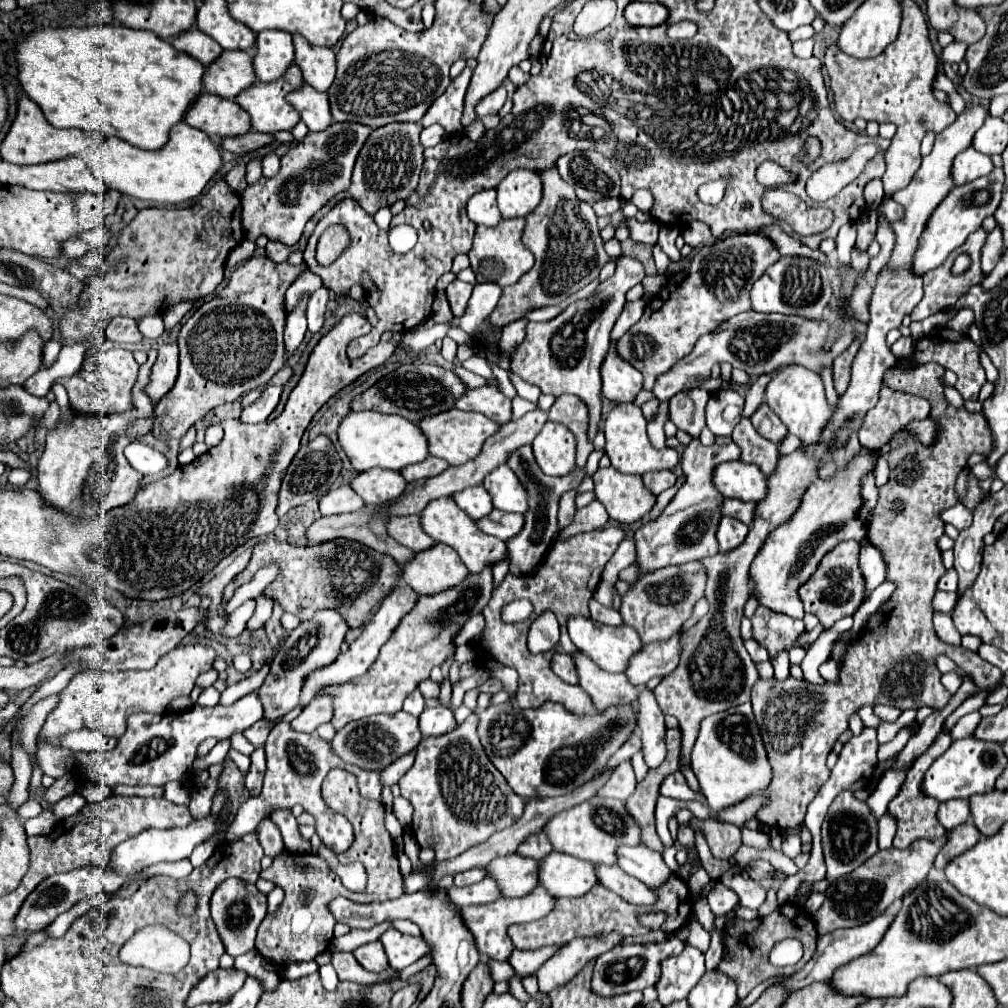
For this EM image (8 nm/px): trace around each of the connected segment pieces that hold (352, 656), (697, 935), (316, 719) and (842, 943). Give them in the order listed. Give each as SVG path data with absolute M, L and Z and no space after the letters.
M400 585L396 587L384 601L382 605L378 607L378 611L374 613L374 617L370 619L368 625L364 625L360 637L350 645L350 649L346 653L340 653L338 659L332 663L332 665L326 665L326 667L320 667L318 671L312 671L308 677L306 677L306 683L302 685L302 693L300 693L300 707L304 709L316 695L320 689L328 687L328 685L338 685L338 683L346 683L350 679L356 679L360 675L364 675L368 671L368 667L376 661L378 657L378 649L388 641L388 637L392 635L392 631L396 629L396 625L400 623L400 619L414 607L418 595L414 591L410 591L410 587L406 585Z
M692 919L689 923L690 935L688 936L687 943L698 947L700 951L706 953L709 948L710 935L706 932L702 925L697 920Z
M322 695L318 699L314 699L294 721L292 721L292 727L296 731L302 731L302 733L314 733L318 725L322 723L328 723L334 715L334 707L332 707L332 699L330 695Z
M890 907L890 909L886 909L882 915L878 915L876 919L872 919L870 923L864 923L864 925L858 925L858 927L852 927L852 929L836 929L836 931L832 931L832 933L820 935L820 937L818 937L818 945L816 945L814 957L806 963L804 969L800 969L800 971L794 973L792 977L788 977L782 985L788 987L788 989L802 989L802 987L806 987L806 985L810 985L810 983L830 979L838 967L850 963L850 961L856 959L856 957L862 957L862 955L870 953L870 951L882 941L882 935L886 933L886 927L890 927L890 923L894 921L894 915L896 915L896 909Z

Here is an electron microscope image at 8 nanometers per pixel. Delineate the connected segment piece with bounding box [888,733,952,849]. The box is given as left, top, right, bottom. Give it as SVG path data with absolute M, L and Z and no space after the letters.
M950 733L938 735L938 739L932 743L932 747L926 753L922 753L920 759L914 763L912 771L908 771L908 775L906 775L906 779L904 779L898 795L890 801L888 813L896 819L896 827L898 827L896 829L896 837L894 837L894 847L896 849L906 849L916 839L936 839L936 837L942 837L946 833L946 829L936 819L936 811L938 811L940 803L934 801L934 799L930 799L928 795L922 795L922 779L924 779L926 771L930 769L930 765L950 747L950 743L952 743Z

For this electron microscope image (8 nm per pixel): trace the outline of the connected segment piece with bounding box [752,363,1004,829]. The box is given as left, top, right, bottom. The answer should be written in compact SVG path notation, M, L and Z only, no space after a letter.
M926 363L922 367L916 367L914 371L894 371L894 367L892 367L884 375L884 383L890 389L910 391L910 393L926 397L932 405L930 415L932 415L932 419L938 421L942 431L938 435L938 441L932 447L922 447L918 441L914 443L914 439L898 439L892 443L892 451L888 455L888 459L890 459L888 465L890 465L892 473L890 473L890 481L886 483L886 487L880 489L878 507L874 511L872 523L868 525L868 541L884 553L884 559L888 563L888 579L896 581L898 589L886 603L880 605L878 613L874 613L870 617L864 635L858 641L854 641L854 645L846 653L846 659L840 667L840 685L834 685L834 683L812 685L808 681L798 681L794 677L788 677L782 683L776 679L770 679L770 681L758 679L756 685L752 687L752 707L754 707L756 723L760 727L762 739L766 741L768 759L774 767L774 779L772 779L770 787L766 791L762 791L764 795L770 797L770 803L764 809L760 809L760 813L758 813L758 821L768 827L796 829L804 823L808 803L814 799L814 795L818 793L822 783L826 783L826 779L830 777L830 769L826 767L826 757L832 751L832 745L840 737L840 733L844 733L848 729L848 717L852 713L856 713L862 705L870 705L870 707L872 705L892 705L902 711L904 709L920 709L924 705L930 705L938 711L948 703L950 695L942 687L940 671L934 665L936 655L940 655L940 653L950 655L950 659L954 663L982 663L982 673L988 673L988 689L994 689L1002 683L1004 673L1000 669L986 663L978 653L972 653L964 647L952 647L952 645L942 643L936 637L934 627L932 627L932 611L934 611L932 597L936 593L938 579L946 573L942 559L940 559L940 551L936 547L936 541L944 533L944 523L938 519L938 513L948 507L954 507L958 503L956 479L966 469L968 457L972 453L986 453L992 449L992 435L990 435L984 415L970 413L964 407L958 409L958 407L950 405L944 397L942 385L938 383L938 377L942 377L942 375L944 375L944 367L938 367L936 363Z

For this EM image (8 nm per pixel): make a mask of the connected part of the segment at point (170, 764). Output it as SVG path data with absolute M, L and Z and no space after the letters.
M256 693L244 695L234 705L214 705L202 707L192 705L182 713L138 713L130 715L126 721L124 735L118 737L114 751L106 753L76 753L76 771L94 783L108 787L114 785L166 785L170 781L180 781L192 773L192 763L196 759L196 747L208 739L228 739L236 731L244 731L262 719L262 705Z

